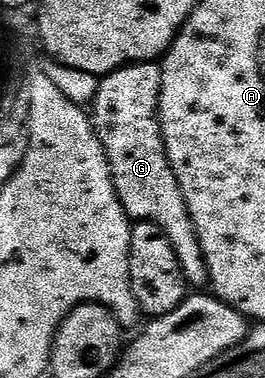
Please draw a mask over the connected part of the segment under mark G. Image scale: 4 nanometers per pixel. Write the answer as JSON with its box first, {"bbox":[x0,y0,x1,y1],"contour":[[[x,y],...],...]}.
{"bbox":[93,62,209,290],"contour":[[[144,62],[118,68],[103,76],[98,81],[93,101],[94,131],[108,158],[115,193],[124,212],[132,221],[152,225],[166,236],[179,259],[183,280],[192,289],[203,290],[209,284],[207,263],[183,191],[167,161],[163,129],[159,127],[160,75],[154,63]]]}

